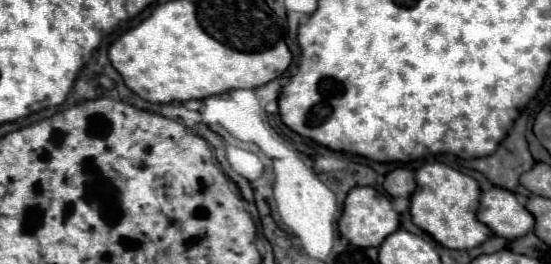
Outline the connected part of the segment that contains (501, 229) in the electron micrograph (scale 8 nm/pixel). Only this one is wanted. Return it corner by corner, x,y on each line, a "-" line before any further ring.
501,187
483,191
477,219
485,223
495,235
505,239
523,237
535,225
533,215
519,203
517,195

